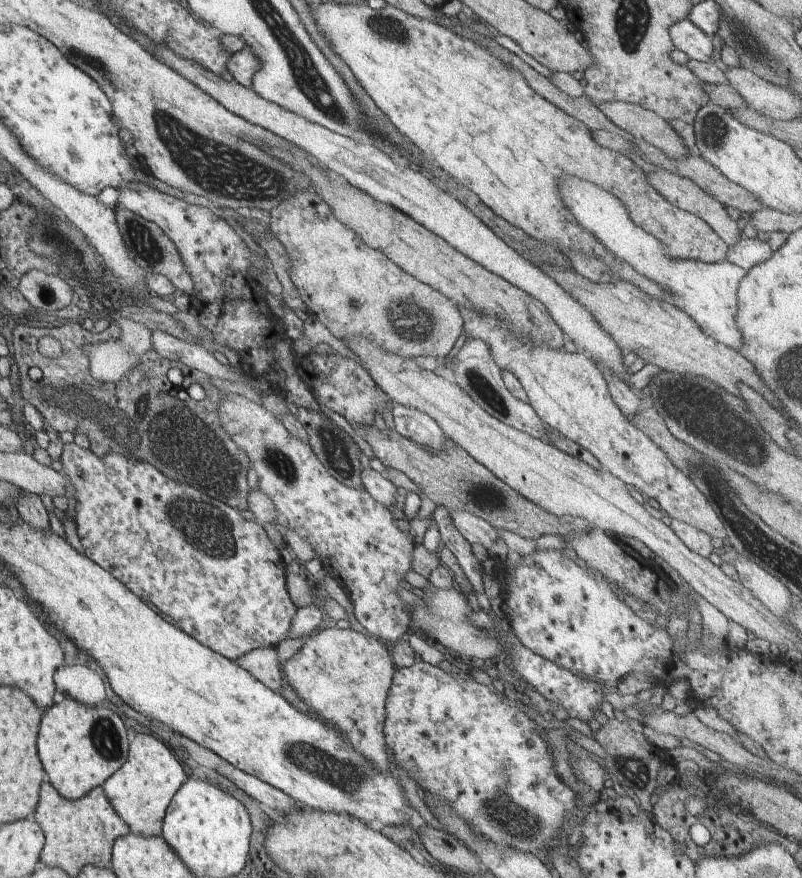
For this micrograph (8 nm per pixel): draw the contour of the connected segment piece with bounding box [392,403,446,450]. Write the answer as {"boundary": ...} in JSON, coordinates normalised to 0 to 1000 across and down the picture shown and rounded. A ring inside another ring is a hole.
{"boundary":[[[493,459],[490,462],[493,490],[509,499],[541,513],[554,513],[554,491],[546,482],[522,467]]]}

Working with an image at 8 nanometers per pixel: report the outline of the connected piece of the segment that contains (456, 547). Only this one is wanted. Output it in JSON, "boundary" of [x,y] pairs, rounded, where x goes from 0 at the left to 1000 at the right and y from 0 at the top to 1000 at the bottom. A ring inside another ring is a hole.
{"boundary":[[[546,574],[540,583],[540,589],[549,600],[550,617],[569,633],[576,649],[579,649],[584,661],[589,664],[592,679],[597,682],[599,690],[606,697],[615,697],[611,691],[611,685],[606,680],[601,665],[601,656],[596,651],[595,638],[589,628],[587,620],[574,608],[562,591],[561,582],[551,574]]]}

